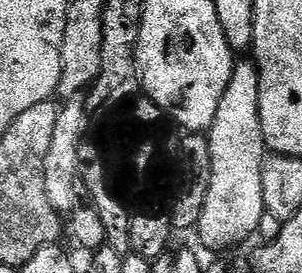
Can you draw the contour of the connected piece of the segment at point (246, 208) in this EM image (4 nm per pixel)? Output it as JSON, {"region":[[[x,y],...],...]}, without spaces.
{"region":[[[235,63],[234,73],[228,82],[228,90],[224,90],[224,98],[220,98],[220,106],[216,106],[216,118],[212,126],[208,129],[208,139],[210,141],[210,161],[212,162],[212,178],[208,186],[208,198],[204,202],[204,214],[200,218],[196,235],[202,239],[202,244],[206,248],[234,248],[237,244],[242,244],[250,235],[257,233],[262,227],[262,217],[266,215],[264,206],[264,186],[262,185],[262,166],[268,159],[268,149],[264,142],[264,130],[260,126],[260,102],[258,101],[258,69],[253,63]]]}

